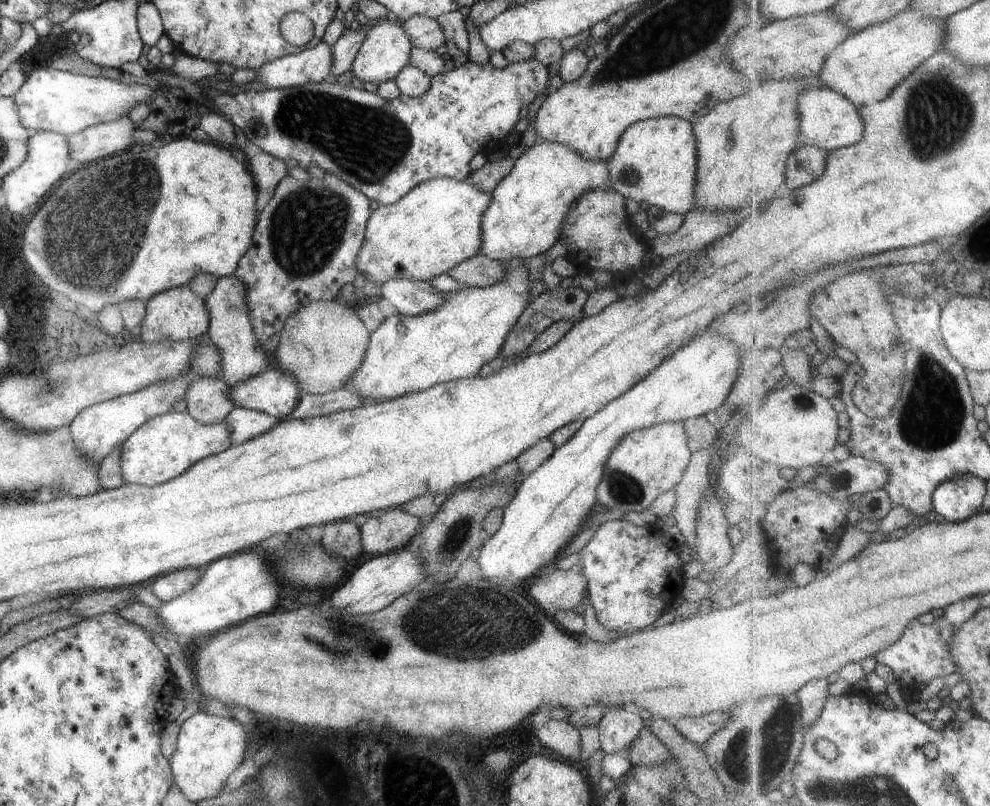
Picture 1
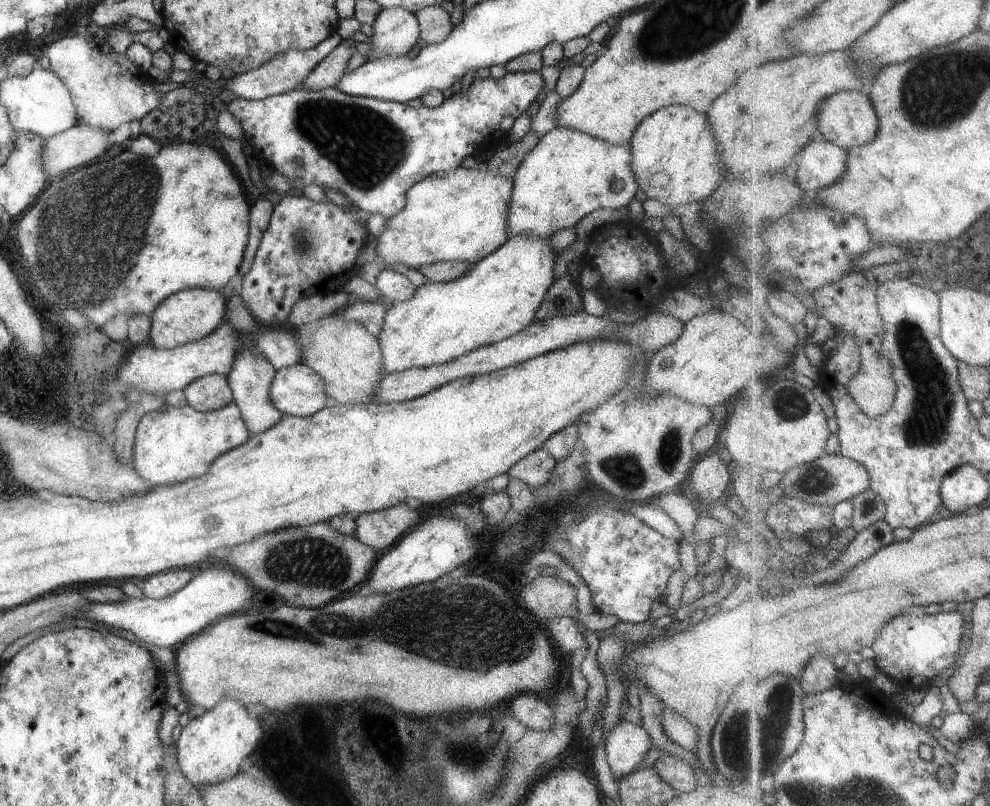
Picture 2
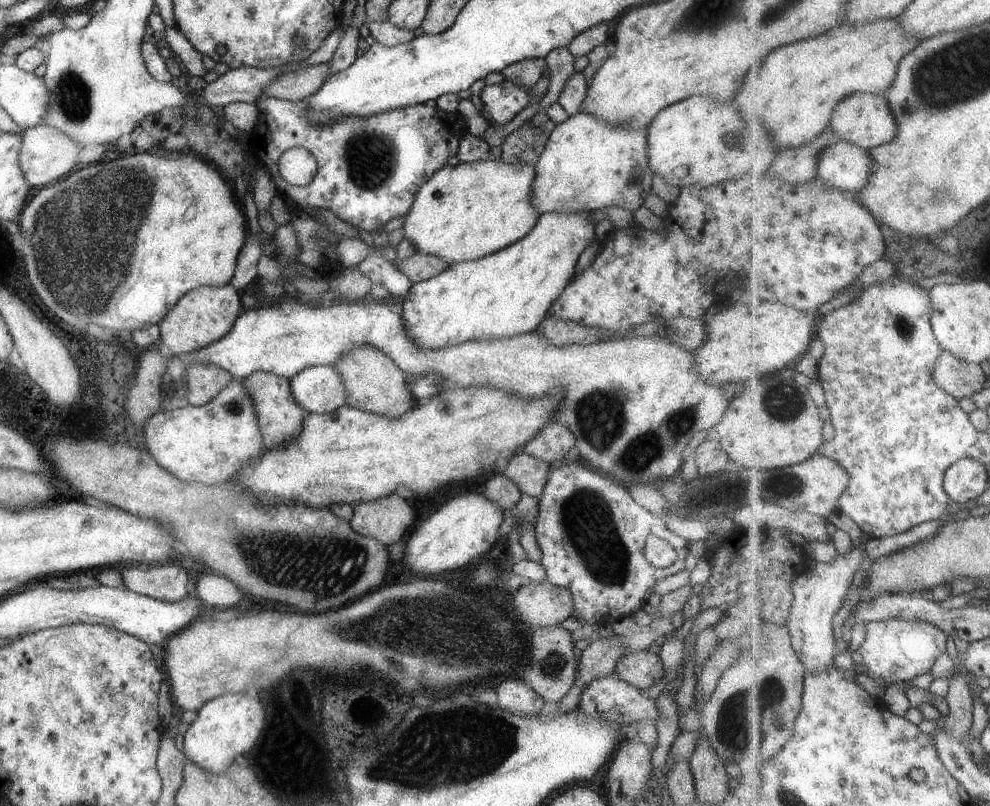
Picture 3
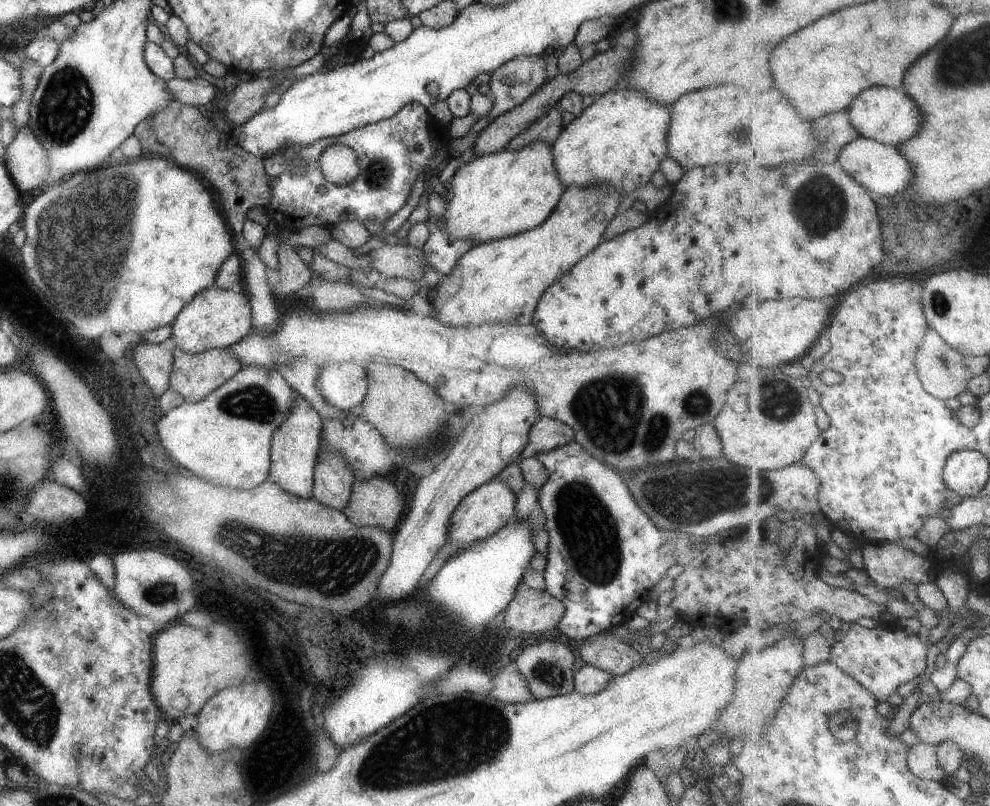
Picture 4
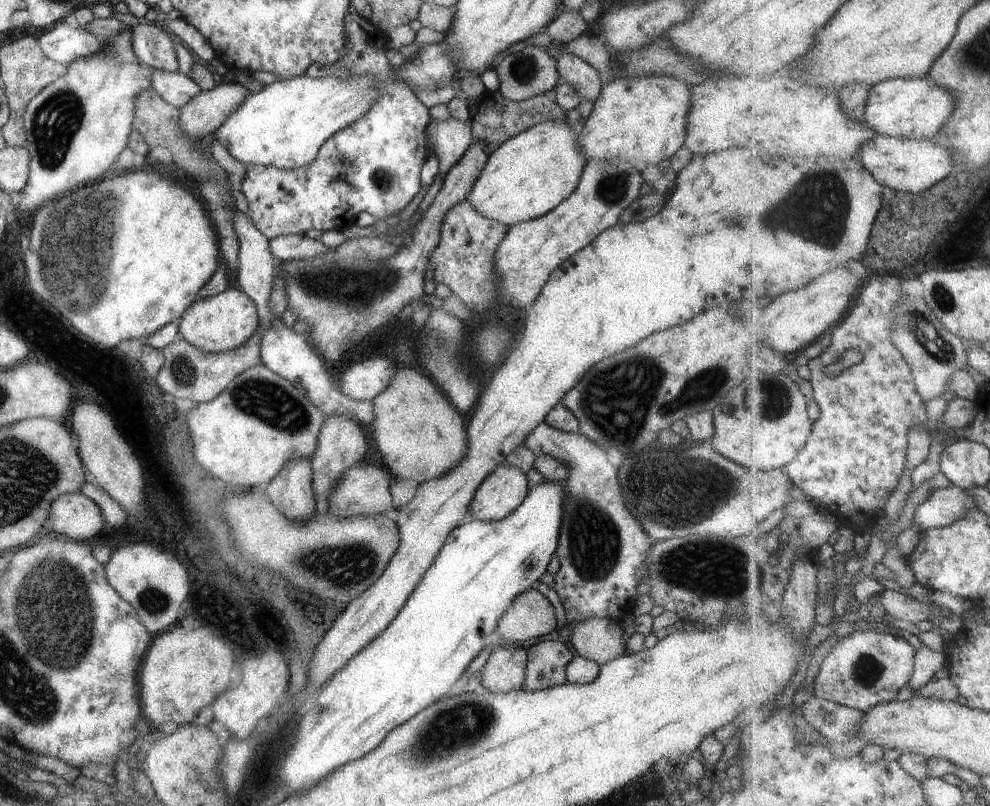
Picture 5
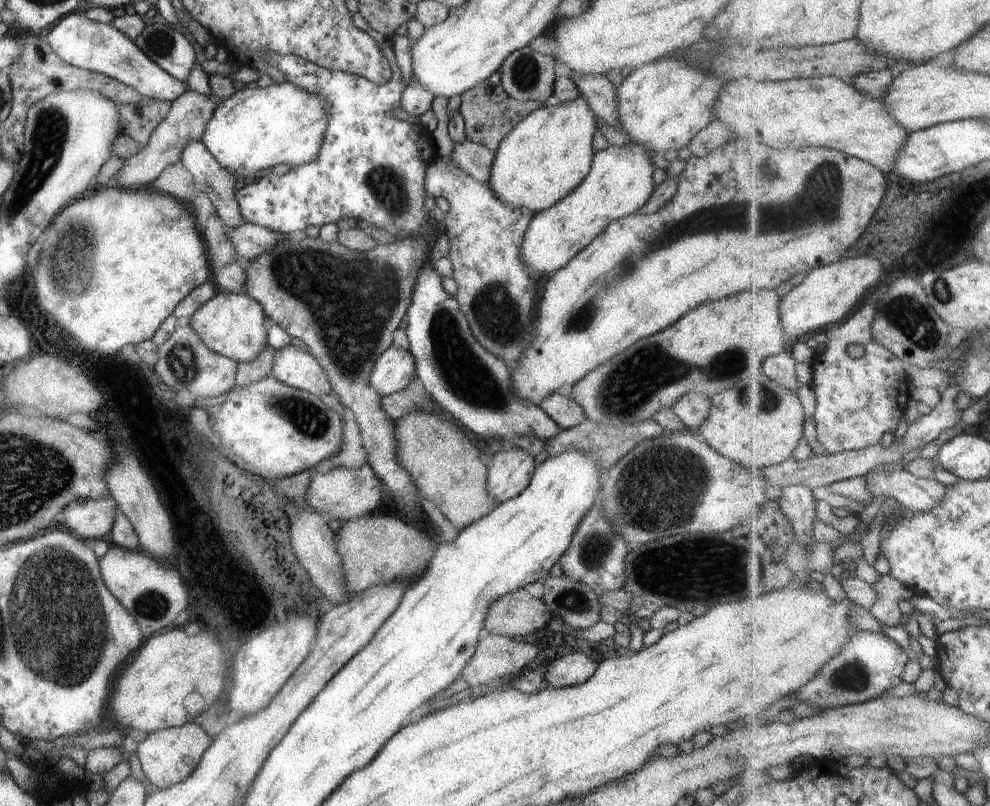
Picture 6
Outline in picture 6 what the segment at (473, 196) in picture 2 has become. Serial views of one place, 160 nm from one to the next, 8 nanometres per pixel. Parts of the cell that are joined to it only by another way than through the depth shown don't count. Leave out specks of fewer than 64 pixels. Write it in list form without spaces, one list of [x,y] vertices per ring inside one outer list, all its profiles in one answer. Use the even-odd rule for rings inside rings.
[[[577,96],[567,102],[551,101],[531,110],[499,142],[493,164],[491,164],[489,188],[505,204],[511,204],[511,207],[529,208],[533,213],[545,210],[551,204],[562,200],[567,196],[567,192],[571,192],[575,186],[578,186],[589,173],[594,156],[593,136],[598,130],[595,120],[583,96]]]

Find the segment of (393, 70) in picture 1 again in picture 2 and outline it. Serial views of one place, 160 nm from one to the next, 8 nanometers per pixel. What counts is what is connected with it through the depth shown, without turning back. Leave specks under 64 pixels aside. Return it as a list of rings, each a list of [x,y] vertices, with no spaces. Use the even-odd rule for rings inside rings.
[[[401,7],[382,8],[371,28],[369,47],[377,52],[377,58],[406,55],[420,33],[415,15]]]

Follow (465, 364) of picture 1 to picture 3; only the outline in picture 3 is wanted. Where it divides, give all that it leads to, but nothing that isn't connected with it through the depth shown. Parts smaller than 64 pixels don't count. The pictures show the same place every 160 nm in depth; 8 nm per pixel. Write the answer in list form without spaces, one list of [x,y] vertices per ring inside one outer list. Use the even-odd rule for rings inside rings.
[[[579,211],[578,213],[562,213],[550,212],[539,215],[531,230],[520,237],[519,240],[508,244],[506,247],[500,248],[495,252],[486,254],[474,261],[461,261],[458,263],[450,263],[449,266],[440,272],[437,276],[412,283],[409,290],[402,296],[400,317],[404,324],[406,335],[421,349],[444,349],[452,345],[458,345],[467,341],[490,341],[498,338],[509,338],[521,333],[533,331],[537,324],[546,316],[547,309],[550,304],[559,296],[559,293],[565,288],[565,285],[571,280],[574,274],[574,266],[579,253],[587,246],[590,240],[594,240],[593,228],[596,224],[591,218],[589,211]]]

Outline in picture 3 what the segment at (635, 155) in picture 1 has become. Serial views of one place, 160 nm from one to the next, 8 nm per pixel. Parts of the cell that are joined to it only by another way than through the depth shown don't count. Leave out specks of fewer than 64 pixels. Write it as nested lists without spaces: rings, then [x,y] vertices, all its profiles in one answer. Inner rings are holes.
[[[693,95],[674,102],[662,108],[646,128],[646,155],[649,170],[663,178],[679,190],[692,186],[697,189],[712,187],[720,182],[730,180],[742,174],[763,176],[779,152],[778,145],[774,144],[774,137],[767,136],[769,132],[761,124],[745,124],[737,116],[736,107],[732,102],[717,104],[709,98]]]

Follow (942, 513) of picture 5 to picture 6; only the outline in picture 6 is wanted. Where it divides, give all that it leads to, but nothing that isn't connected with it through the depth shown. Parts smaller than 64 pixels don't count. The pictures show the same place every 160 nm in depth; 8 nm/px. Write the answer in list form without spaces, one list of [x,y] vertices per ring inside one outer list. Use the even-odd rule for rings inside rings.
[[[900,465],[895,466],[890,475],[875,469],[865,476],[865,481],[874,497],[884,495],[893,498],[901,508],[907,508],[910,512],[929,513],[946,500],[944,485],[936,479],[919,479]]]

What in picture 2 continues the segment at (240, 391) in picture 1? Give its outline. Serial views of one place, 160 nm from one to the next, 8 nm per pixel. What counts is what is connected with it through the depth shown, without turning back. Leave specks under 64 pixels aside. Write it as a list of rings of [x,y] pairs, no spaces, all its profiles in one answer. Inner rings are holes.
[[[295,363],[275,371],[268,398],[283,415],[306,417],[322,409],[327,396],[319,375],[305,365]]]

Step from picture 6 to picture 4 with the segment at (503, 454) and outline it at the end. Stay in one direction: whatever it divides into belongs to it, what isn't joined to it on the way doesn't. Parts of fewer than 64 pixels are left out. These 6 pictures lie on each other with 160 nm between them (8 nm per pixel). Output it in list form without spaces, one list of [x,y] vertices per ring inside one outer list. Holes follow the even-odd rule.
[[[489,480],[464,496],[448,518],[447,544],[469,544],[490,537],[507,522],[513,519],[516,496],[499,480]]]

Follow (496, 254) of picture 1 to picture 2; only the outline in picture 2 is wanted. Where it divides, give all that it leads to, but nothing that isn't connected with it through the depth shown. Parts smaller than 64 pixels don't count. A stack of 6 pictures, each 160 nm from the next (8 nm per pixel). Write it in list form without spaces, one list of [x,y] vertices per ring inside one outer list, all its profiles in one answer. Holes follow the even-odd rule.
[[[555,125],[550,132],[538,138],[535,146],[521,159],[511,180],[510,203],[506,206],[507,239],[517,235],[547,239],[558,230],[572,228],[581,218],[596,208],[615,210],[627,206],[637,190],[630,169],[628,144],[608,143],[587,133],[559,125]]]

